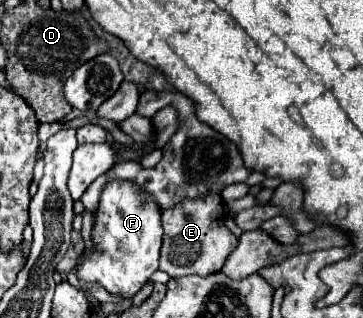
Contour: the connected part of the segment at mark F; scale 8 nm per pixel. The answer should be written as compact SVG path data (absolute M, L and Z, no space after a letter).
M110 180L102 188L100 204L94 216L92 250L82 254L76 276L80 280L100 284L114 295L130 298L158 270L160 244L162 222L158 204L154 204L154 200L150 200L138 184L130 184L130 180Z

